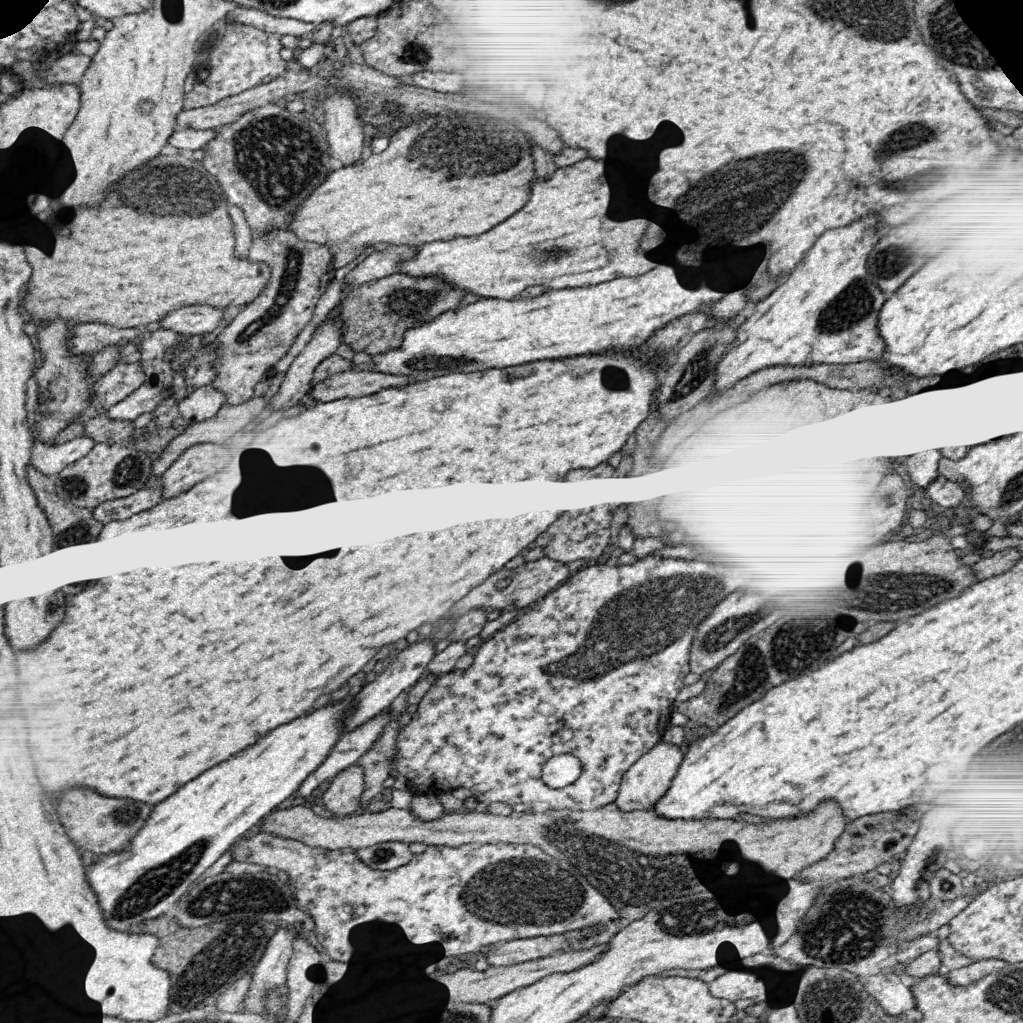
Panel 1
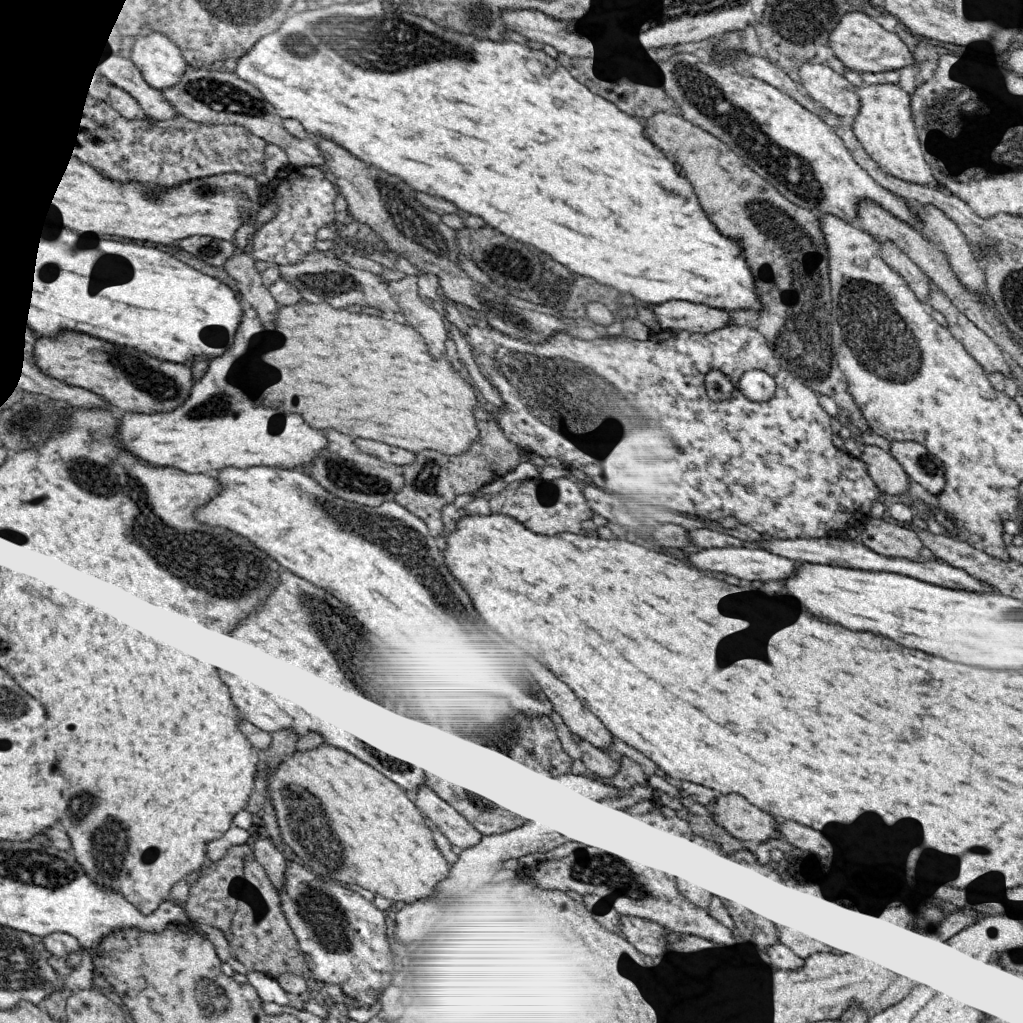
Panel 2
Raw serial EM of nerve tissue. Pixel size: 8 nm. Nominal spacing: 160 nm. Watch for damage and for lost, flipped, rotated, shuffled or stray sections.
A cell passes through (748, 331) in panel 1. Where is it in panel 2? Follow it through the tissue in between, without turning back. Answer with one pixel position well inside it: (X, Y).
(217, 424)

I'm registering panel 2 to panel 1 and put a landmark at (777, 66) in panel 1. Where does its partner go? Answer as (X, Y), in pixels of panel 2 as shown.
(82, 633)

